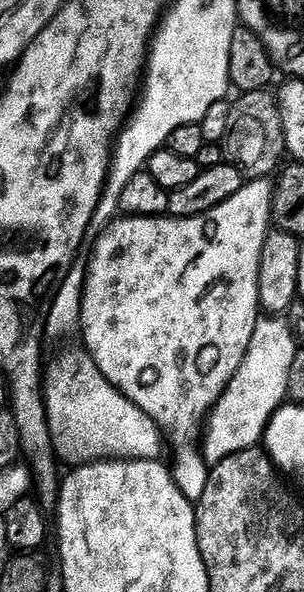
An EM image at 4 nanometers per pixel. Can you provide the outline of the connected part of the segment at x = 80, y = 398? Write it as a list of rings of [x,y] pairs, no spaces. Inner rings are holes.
[[[85,351],[62,353],[55,359],[54,366],[45,370],[42,399],[52,452],[63,466],[77,467],[107,459],[156,461],[163,456],[163,430],[119,389],[112,387],[108,379],[104,379]]]

